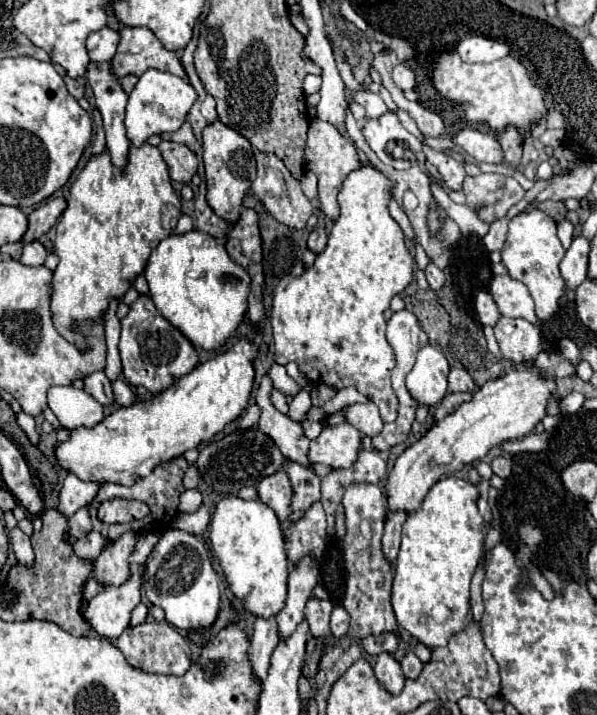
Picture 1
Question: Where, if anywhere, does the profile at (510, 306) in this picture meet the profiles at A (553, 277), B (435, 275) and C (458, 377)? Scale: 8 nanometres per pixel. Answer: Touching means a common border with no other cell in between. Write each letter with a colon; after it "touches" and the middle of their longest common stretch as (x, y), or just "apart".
A: touches (528, 292)
B: apart
C: apart

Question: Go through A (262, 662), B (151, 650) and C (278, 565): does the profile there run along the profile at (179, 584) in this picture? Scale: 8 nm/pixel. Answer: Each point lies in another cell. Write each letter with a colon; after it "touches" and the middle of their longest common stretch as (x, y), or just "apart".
A: apart
B: touches (174, 626)
C: touches (210, 550)

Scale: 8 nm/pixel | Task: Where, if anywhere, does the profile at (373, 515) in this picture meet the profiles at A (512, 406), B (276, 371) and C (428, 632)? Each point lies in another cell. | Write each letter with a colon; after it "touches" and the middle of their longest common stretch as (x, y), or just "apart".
A: touches (384, 500)
B: apart
C: touches (390, 599)

